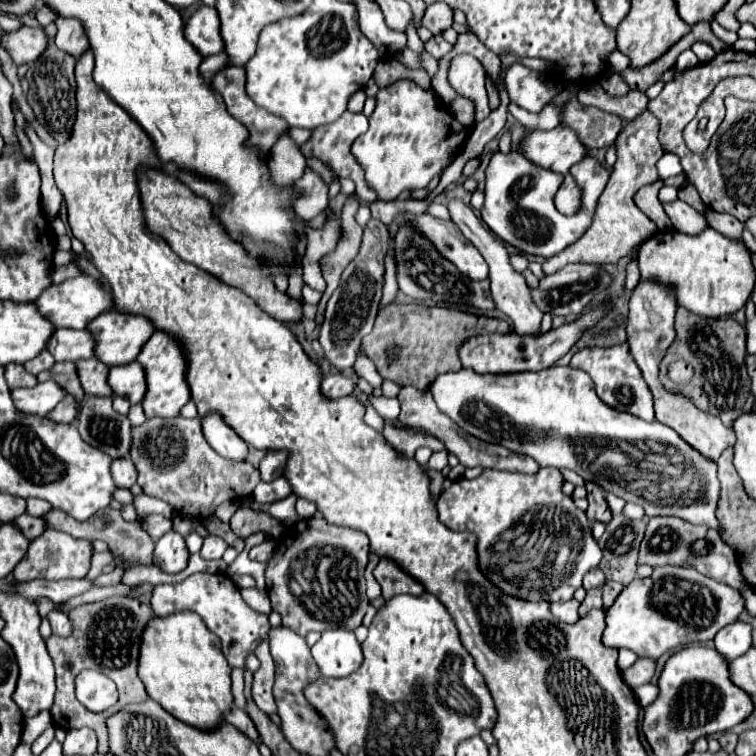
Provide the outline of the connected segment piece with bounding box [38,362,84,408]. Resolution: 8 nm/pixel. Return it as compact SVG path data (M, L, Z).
M56 362L52 366L52 370L46 370L38 376L40 382L46 382L46 380L54 380L60 388L66 390L66 394L72 394L76 398L76 404L78 408L82 406L84 402L84 390L76 378L76 366L72 362Z

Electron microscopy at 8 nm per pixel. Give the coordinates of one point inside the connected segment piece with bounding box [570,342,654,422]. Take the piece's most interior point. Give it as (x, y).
(617, 378)

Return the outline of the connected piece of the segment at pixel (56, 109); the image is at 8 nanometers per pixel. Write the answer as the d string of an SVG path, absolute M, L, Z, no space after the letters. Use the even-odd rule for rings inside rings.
M50 42L48 50L32 62L26 72L30 90L28 90L28 104L34 110L36 120L48 130L48 134L56 140L56 144L64 144L70 140L70 128L76 122L76 80L74 80L74 64L76 60L62 52L54 42Z

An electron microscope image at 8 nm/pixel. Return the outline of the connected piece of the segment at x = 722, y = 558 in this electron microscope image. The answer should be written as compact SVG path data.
M652 518L646 528L646 536L640 544L640 558L638 564L650 564L650 566L692 566L700 574L714 578L716 582L728 584L736 590L742 590L746 582L740 576L740 568L734 556L734 550L722 542L718 530L706 528L706 526L694 526L680 518Z

